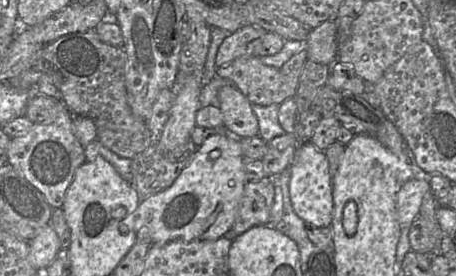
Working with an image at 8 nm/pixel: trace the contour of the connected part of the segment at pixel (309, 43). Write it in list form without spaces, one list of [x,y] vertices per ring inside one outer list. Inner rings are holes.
[[[325,21],[309,31],[305,42],[308,59],[316,63],[332,66],[337,61],[337,22]]]

